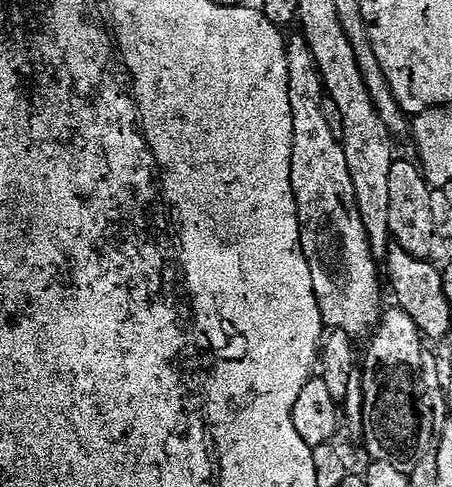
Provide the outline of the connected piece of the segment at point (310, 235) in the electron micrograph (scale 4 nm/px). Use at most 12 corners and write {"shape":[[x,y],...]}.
{"shape":[[302,36],[286,45],[300,247],[325,327],[382,321],[382,270]]}

